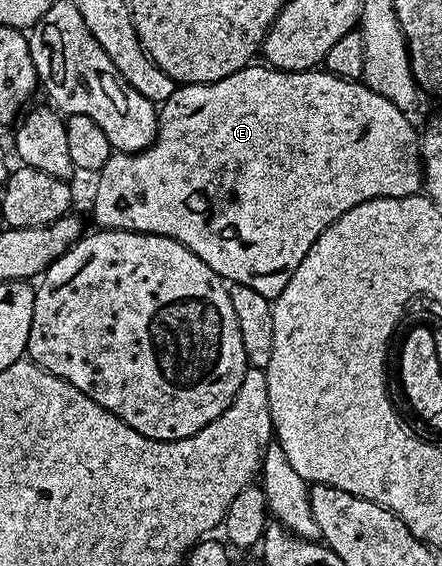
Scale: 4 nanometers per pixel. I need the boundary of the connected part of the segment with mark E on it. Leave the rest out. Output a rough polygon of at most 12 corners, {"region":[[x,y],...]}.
{"region":[[325,68],[179,85],[94,226],[276,299],[423,189],[411,115]]}

